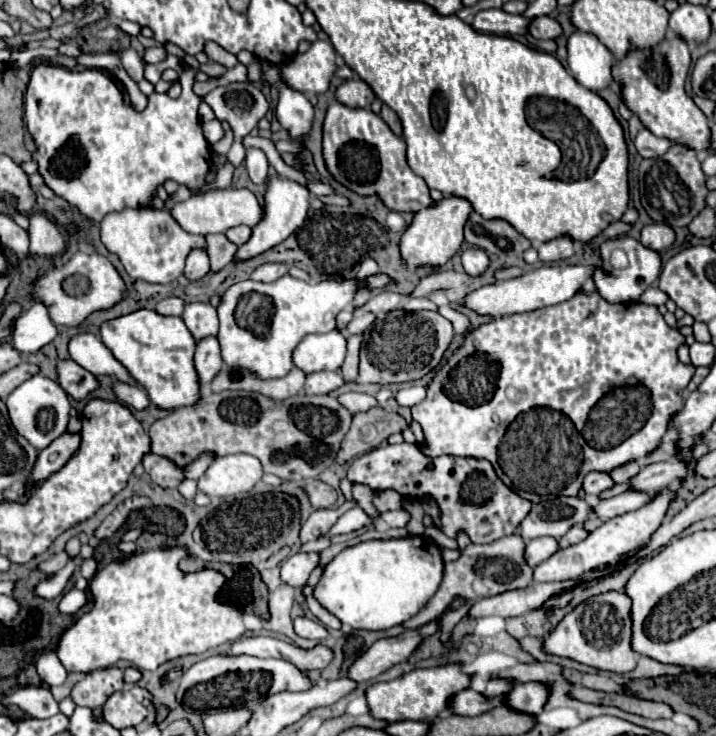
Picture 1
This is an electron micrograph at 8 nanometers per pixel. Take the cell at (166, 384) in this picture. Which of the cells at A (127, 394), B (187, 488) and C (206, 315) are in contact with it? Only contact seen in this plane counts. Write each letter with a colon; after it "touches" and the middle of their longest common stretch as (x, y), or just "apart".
A: touches (145, 392)
B: apart
C: touches (188, 329)

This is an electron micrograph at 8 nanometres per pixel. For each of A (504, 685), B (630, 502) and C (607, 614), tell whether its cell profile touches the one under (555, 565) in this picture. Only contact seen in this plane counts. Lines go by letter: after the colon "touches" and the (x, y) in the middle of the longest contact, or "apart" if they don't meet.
A: apart
B: touches (633, 510)
C: apart

